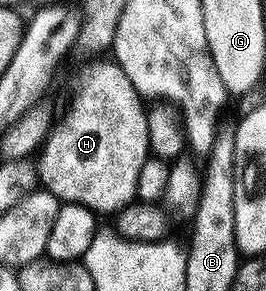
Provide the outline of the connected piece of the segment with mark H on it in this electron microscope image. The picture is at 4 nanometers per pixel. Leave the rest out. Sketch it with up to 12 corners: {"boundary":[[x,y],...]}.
{"boundary":[[92,59],[35,162],[62,203],[115,214],[150,156],[145,102]]}

